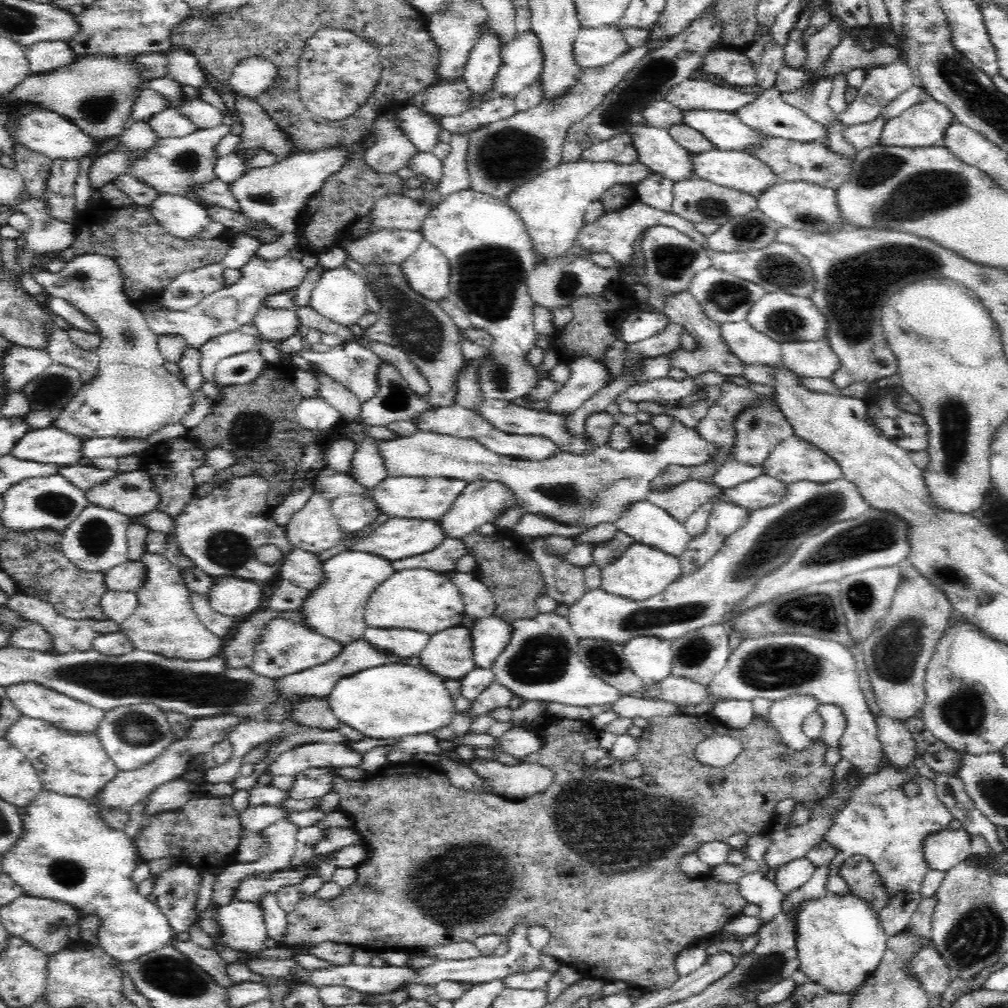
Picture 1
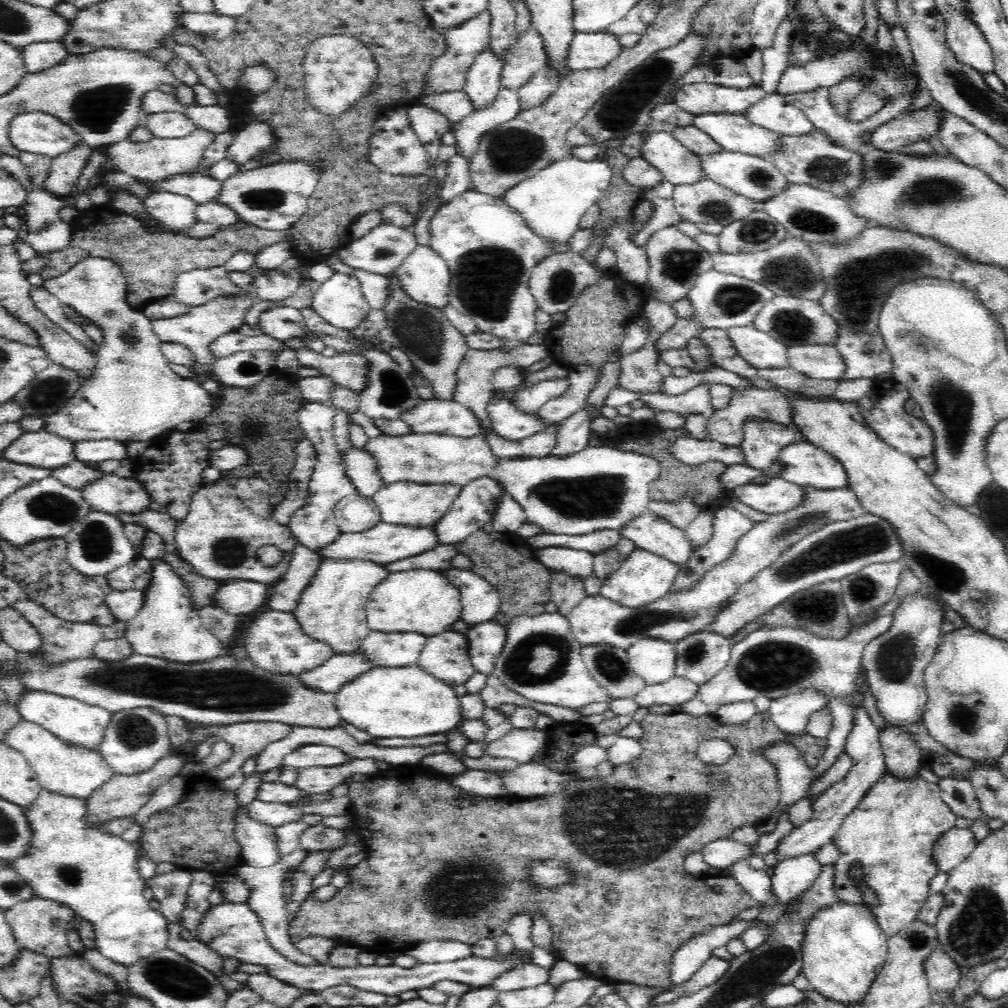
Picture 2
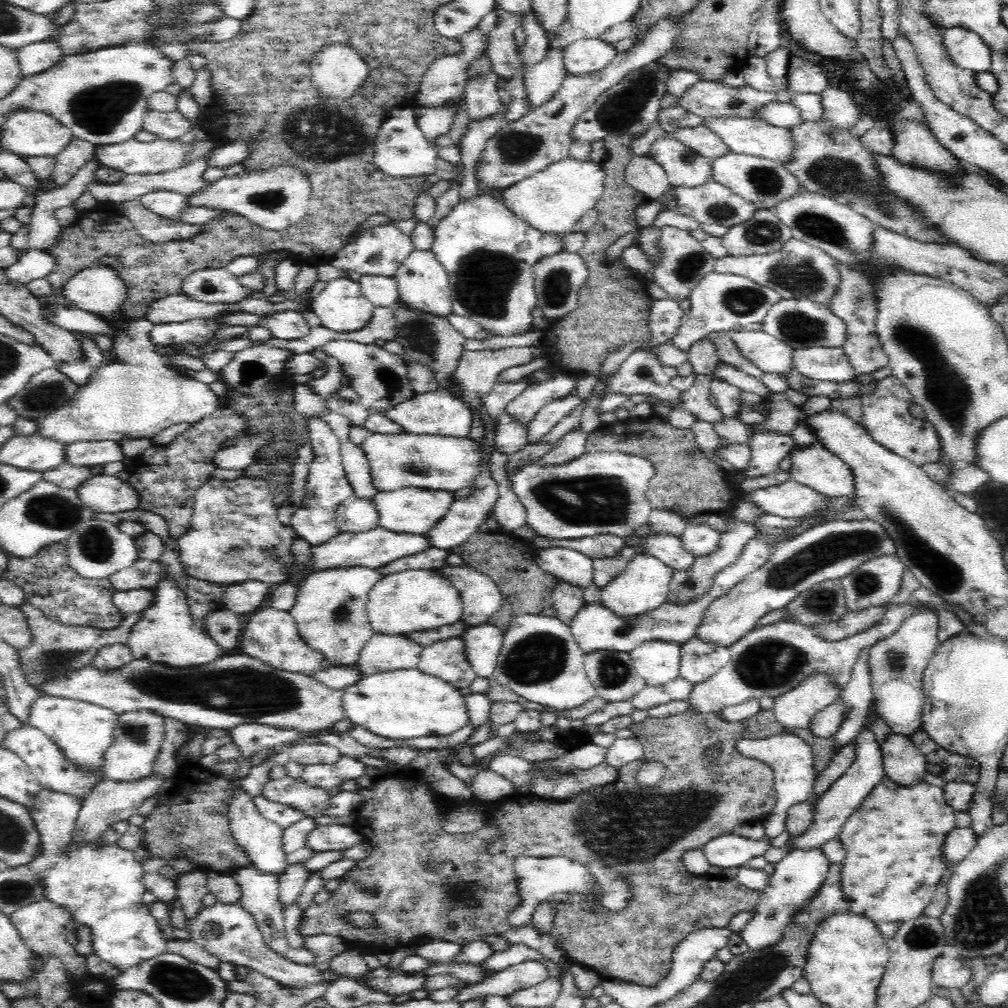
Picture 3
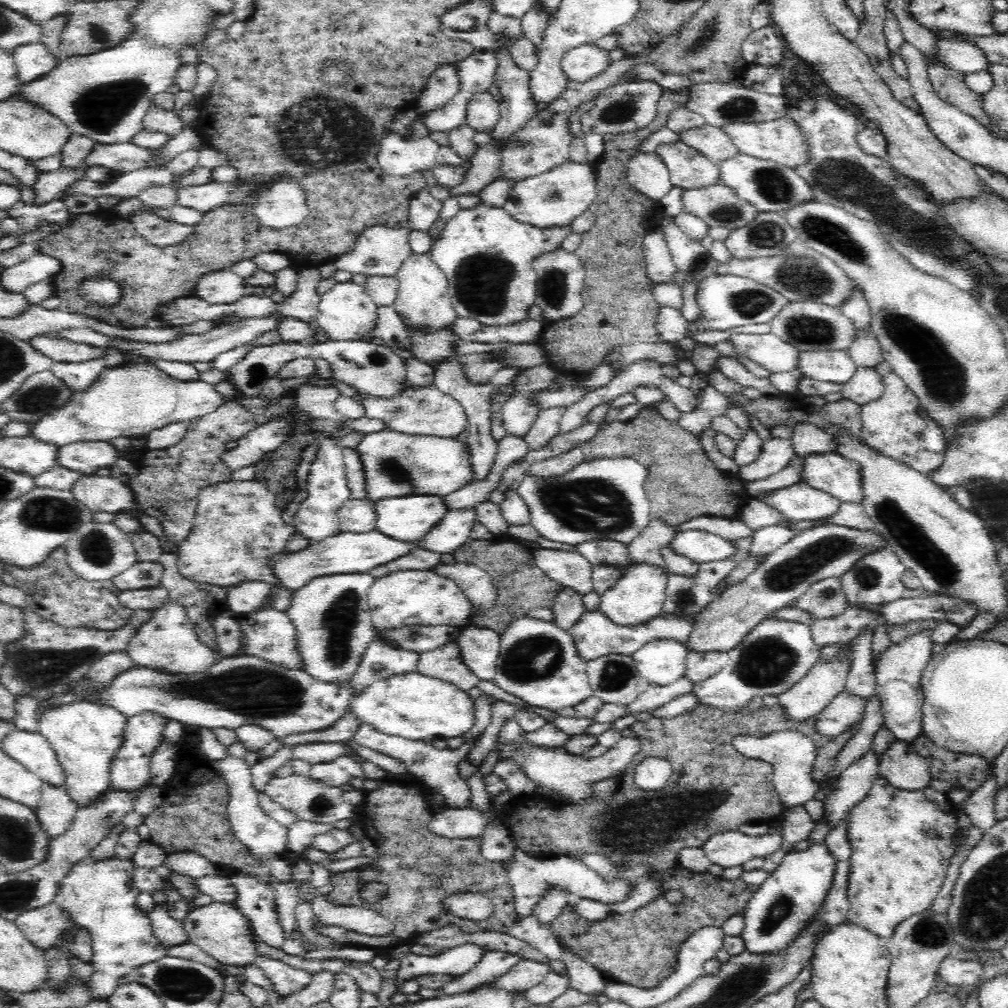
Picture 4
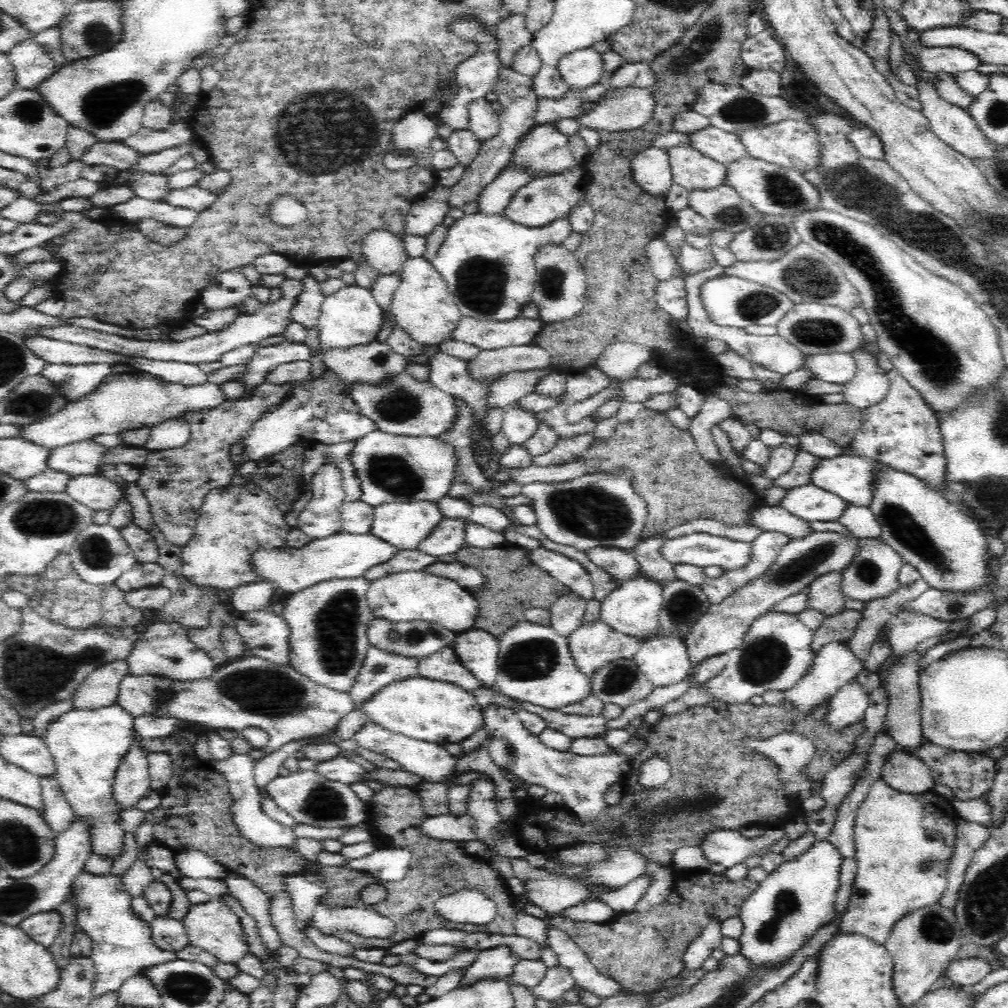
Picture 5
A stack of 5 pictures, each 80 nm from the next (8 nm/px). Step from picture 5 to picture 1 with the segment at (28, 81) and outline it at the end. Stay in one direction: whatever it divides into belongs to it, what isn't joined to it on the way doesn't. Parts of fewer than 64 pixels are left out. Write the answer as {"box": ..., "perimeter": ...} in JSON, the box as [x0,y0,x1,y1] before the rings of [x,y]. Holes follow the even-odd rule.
{"box":[24,40,76,75],"perimeter":[[[65,40],[37,42],[24,49],[30,72],[34,75],[62,68],[70,64],[76,56],[72,52],[68,41]]]}

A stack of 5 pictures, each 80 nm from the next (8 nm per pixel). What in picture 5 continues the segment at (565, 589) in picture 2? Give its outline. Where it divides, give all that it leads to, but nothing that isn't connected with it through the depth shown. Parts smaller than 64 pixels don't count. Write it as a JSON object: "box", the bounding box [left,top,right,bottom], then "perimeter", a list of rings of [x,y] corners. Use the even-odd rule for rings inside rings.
{"box":[549,592,587,638],"perimeter":[[[570,592],[557,598],[549,608],[551,627],[562,637],[568,638],[585,622],[587,601]]]}

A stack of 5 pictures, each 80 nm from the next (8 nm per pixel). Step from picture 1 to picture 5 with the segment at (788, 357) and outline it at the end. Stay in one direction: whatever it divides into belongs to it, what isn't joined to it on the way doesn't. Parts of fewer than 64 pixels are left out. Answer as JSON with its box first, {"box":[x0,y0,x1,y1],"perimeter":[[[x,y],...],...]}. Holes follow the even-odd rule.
{"box":[804,352,857,384],"perimeter":[[[846,352],[806,355],[804,368],[812,371],[814,378],[834,384],[846,384],[857,373],[855,358]]]}

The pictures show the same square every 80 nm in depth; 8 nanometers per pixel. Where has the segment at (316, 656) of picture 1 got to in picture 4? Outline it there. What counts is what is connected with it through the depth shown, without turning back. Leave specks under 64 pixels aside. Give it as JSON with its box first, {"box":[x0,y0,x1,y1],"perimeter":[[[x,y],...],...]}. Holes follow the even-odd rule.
{"box":[237,607,302,670],"perimeter":[[[266,607],[237,616],[237,619],[243,636],[243,654],[260,657],[282,667],[302,670],[301,658],[296,646],[296,631],[285,611]]]}

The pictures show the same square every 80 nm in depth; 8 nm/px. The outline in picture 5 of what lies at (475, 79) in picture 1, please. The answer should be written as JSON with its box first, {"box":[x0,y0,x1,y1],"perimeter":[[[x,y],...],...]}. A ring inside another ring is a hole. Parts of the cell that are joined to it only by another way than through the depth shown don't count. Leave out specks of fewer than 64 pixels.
{"box":[469,98,500,142],"perimeter":[[[476,98],[469,102],[469,130],[478,142],[489,141],[500,134],[499,112],[492,109],[486,98]]]}

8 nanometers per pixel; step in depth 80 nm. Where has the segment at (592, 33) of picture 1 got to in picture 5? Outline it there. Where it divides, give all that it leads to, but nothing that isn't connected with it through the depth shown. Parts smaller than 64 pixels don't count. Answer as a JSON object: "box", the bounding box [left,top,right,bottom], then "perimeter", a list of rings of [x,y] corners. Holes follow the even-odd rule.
{"box":[557,48,606,90],"perimeter":[[[593,48],[577,50],[570,54],[564,55],[557,64],[557,69],[563,78],[563,81],[572,90],[582,90],[593,84],[598,84],[606,76],[603,65],[602,53],[596,52]]]}

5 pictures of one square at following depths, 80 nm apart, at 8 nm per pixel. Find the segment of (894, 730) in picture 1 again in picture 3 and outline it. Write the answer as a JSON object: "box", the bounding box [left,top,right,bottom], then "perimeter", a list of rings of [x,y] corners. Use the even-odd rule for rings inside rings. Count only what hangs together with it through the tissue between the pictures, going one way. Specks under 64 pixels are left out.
{"box":[881,734,928,786],"perimeter":[[[894,734],[881,747],[886,778],[898,786],[916,786],[928,772],[926,757],[916,749],[910,738]]]}

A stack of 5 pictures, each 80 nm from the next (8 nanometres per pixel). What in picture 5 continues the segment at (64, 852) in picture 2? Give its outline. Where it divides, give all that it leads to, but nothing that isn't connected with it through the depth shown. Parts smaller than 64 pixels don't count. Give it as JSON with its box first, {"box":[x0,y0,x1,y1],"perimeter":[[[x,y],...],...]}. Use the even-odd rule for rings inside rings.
{"box":[41,774,179,996],"perimeter":[[[55,774],[41,777],[41,785],[44,804],[42,816],[50,823],[52,830],[58,834],[72,825],[76,818],[72,813],[72,807],[64,798]],[[83,871],[70,892],[70,897],[78,903],[78,928],[92,938],[91,960],[96,969],[94,996],[118,991],[124,981],[150,966],[179,960],[176,952],[162,951],[154,944],[150,925],[133,913],[132,898],[121,880],[113,874],[96,876]]]}

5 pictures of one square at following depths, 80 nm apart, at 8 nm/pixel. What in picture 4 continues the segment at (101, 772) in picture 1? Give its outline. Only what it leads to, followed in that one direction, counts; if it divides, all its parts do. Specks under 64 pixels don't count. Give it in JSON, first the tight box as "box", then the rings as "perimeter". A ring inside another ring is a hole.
{"box":[1,732,63,786],"perimeter":[[[10,732],[2,742],[1,750],[41,778],[42,782],[63,786],[63,770],[54,751],[39,733]]]}

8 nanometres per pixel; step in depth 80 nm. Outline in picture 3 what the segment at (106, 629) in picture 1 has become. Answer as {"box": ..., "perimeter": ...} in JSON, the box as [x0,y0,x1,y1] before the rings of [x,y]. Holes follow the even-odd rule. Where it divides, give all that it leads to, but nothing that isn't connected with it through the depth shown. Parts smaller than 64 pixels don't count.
{"box":[16,602,142,696],"perimeter":[[[23,602],[20,610],[26,615],[31,632],[31,641],[22,648],[16,649],[19,666],[28,687],[39,690],[41,696],[47,696],[44,686],[55,682],[58,678],[66,677],[88,666],[94,657],[108,646],[126,645],[134,624],[142,620],[142,613],[127,614],[124,622],[118,628],[102,630],[91,626],[64,626],[46,615],[31,604]]]}

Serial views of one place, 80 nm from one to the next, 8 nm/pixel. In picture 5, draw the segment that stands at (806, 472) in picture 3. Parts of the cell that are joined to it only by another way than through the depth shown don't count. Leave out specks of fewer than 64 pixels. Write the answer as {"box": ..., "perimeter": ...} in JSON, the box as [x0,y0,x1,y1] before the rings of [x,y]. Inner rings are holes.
{"box":[812,454,882,507],"perimeter":[[[842,454],[836,458],[821,458],[812,474],[812,483],[837,494],[856,506],[869,507],[874,502],[882,463],[867,458]]]}

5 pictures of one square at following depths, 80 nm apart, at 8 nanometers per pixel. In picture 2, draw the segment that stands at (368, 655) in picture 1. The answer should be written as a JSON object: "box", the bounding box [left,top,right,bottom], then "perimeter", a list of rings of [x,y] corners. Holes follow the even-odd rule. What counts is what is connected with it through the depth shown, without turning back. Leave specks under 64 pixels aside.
{"box":[298,652,370,693],"perimeter":[[[356,652],[332,655],[322,666],[298,676],[299,680],[315,690],[336,693],[370,670],[369,662],[361,656],[361,652]]]}

